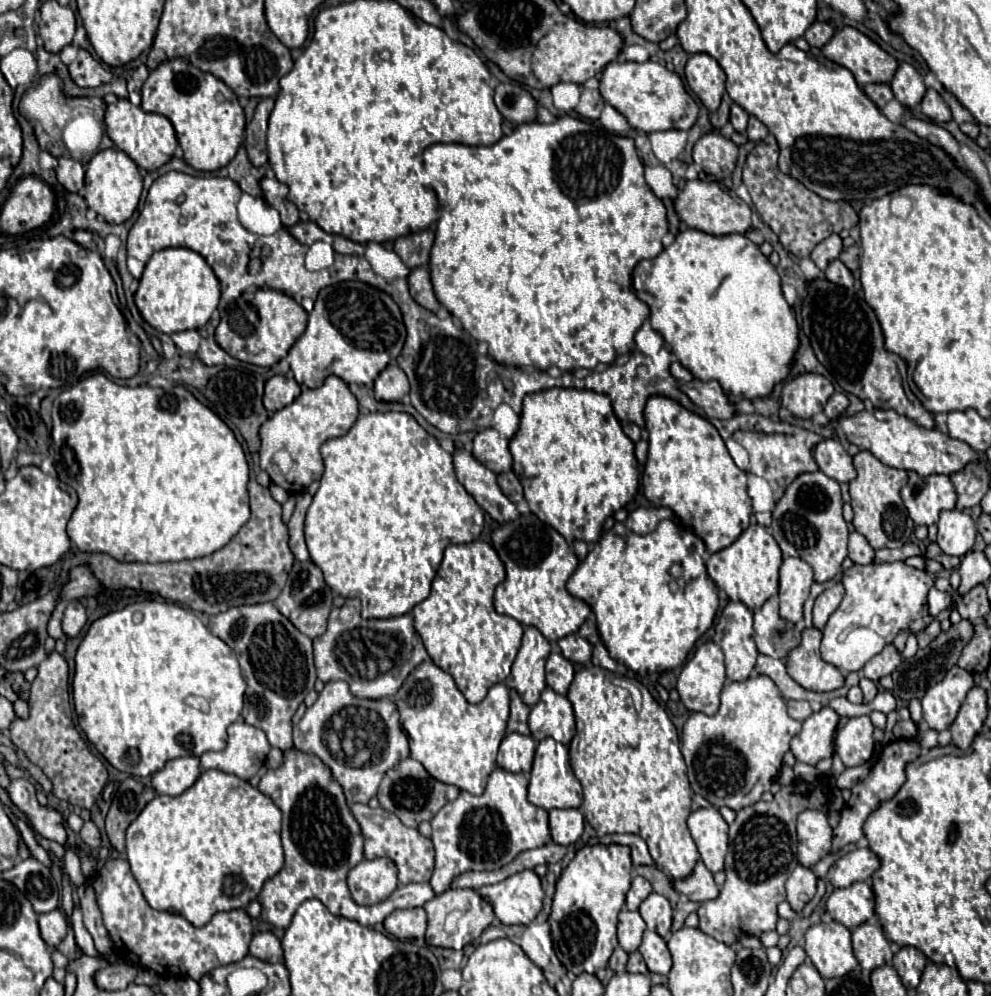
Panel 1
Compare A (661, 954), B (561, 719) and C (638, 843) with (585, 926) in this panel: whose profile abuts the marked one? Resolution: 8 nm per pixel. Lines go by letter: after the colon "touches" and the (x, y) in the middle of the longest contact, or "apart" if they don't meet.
A: apart
B: apart
C: touches (621, 844)

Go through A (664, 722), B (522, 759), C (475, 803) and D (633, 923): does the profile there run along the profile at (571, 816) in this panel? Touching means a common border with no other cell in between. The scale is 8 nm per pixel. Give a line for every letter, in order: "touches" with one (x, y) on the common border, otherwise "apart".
A: touches (583, 814)
B: apart
C: touches (549, 827)
D: apart

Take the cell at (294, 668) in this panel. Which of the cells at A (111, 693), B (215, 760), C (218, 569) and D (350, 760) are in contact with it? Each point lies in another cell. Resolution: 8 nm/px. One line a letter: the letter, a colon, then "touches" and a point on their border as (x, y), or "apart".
A: touches (243, 680)
B: touches (257, 728)
C: touches (240, 605)
D: touches (292, 736)

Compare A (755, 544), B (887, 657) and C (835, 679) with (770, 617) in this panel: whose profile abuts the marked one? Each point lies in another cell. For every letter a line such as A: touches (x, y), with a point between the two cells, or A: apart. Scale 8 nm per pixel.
A: touches (764, 602)
B: apart
C: touches (796, 646)

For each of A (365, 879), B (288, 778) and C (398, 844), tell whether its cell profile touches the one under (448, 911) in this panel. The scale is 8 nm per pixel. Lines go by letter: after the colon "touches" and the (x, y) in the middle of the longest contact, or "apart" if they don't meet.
A: apart
B: touches (428, 900)
C: apart

